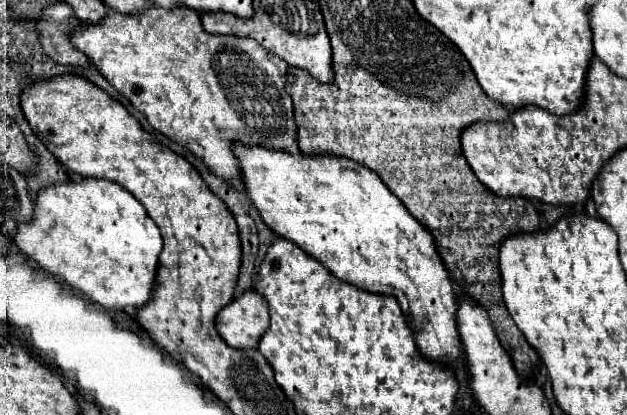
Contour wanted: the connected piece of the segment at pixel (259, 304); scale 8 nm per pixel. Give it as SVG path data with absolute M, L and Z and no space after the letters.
M247 290L217 314L215 326L227 346L239 350L257 348L269 328L267 304L255 290Z

